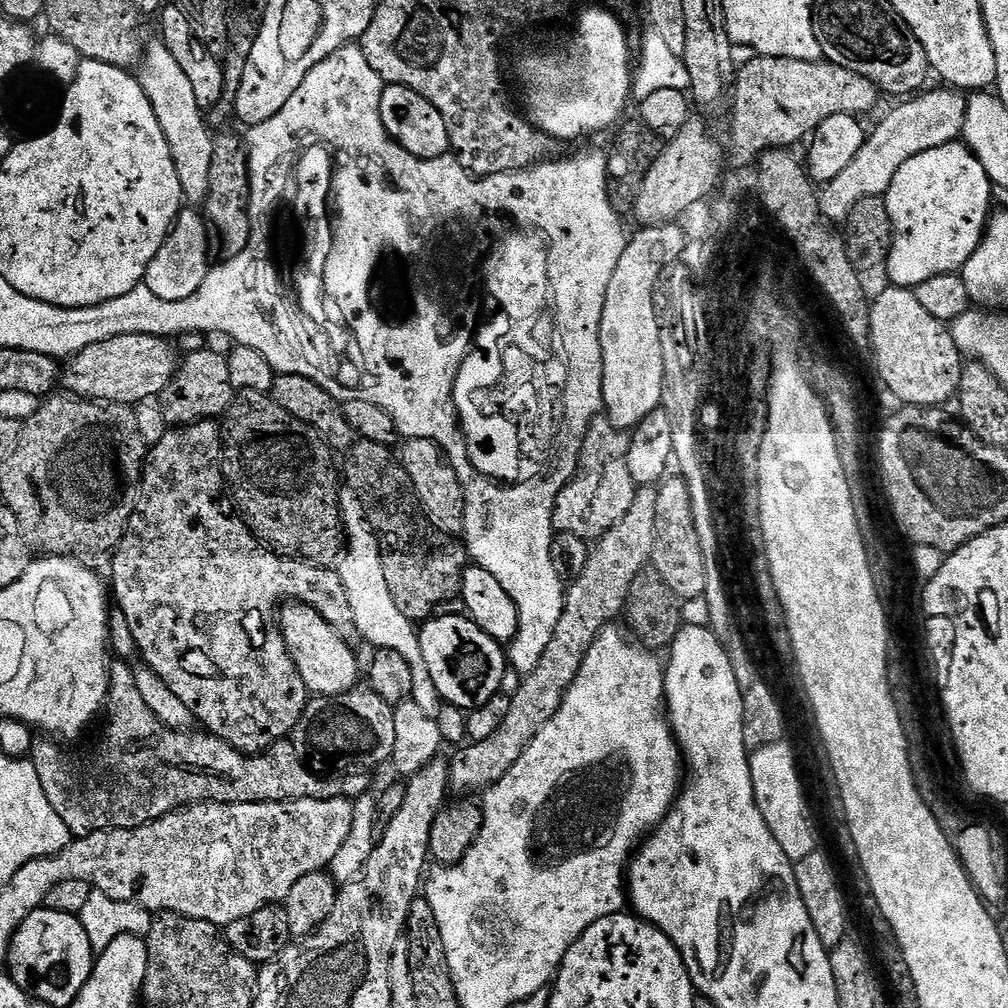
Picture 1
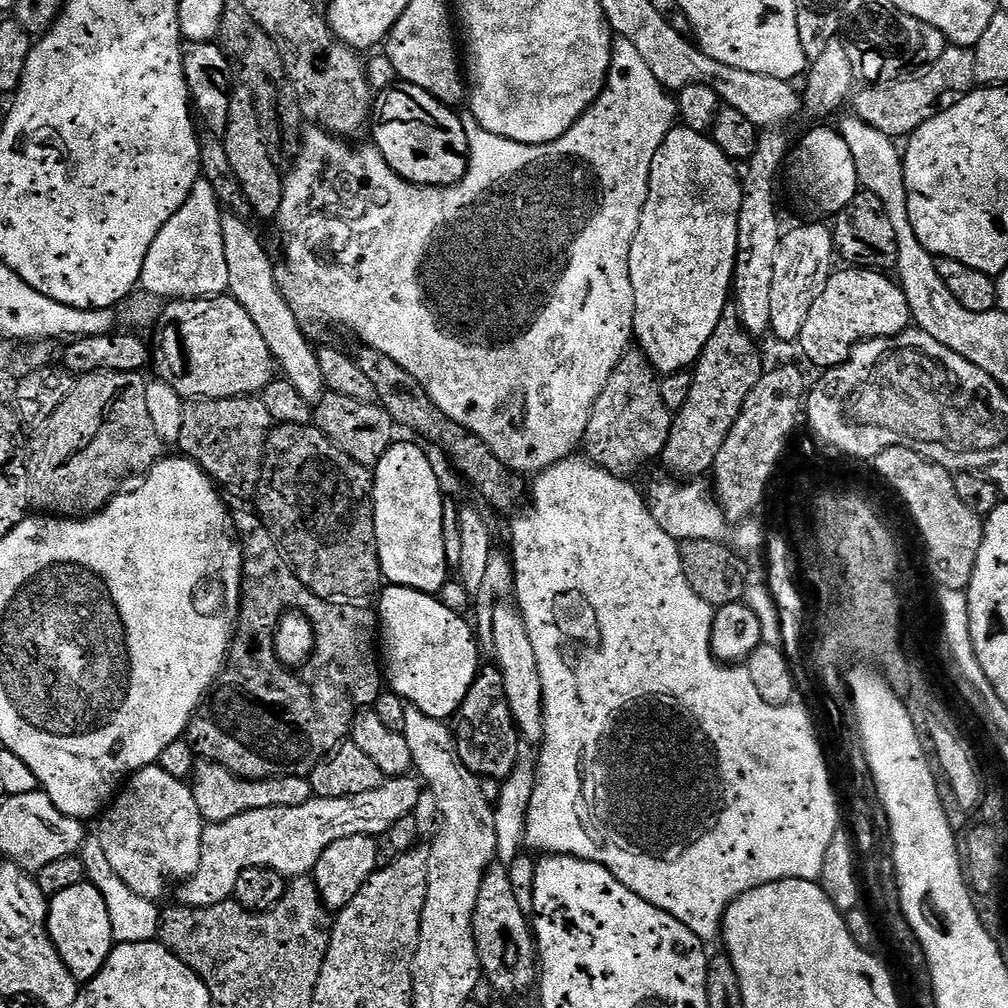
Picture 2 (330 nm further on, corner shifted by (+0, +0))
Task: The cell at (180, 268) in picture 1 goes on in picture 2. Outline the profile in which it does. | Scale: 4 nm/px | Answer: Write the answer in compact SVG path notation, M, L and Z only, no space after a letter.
M206 179L197 180L178 214L174 214L174 218L170 218L170 222L158 230L158 238L154 238L150 254L146 254L139 287L145 292L165 298L207 298L227 293L230 270L226 270L226 246L222 242L223 221L222 205L214 194L214 186L210 186Z

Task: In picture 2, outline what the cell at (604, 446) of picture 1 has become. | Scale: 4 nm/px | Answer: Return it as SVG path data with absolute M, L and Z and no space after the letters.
M639 350L625 352L624 357L618 362L618 366L614 366L602 394L598 394L598 398L590 410L590 422L586 426L582 445L587 459L593 460L610 474L632 478L635 477L635 472L643 464L650 463L655 456L656 459L663 457L664 447L670 438L674 414L668 409L666 402L662 400L660 381L661 377L648 359L644 357L643 352Z

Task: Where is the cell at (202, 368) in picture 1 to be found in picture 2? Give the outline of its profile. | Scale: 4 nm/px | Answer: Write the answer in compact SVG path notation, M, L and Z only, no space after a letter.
M256 396L196 400L185 407L178 448L200 465L225 493L252 498L264 478L264 451L273 427L270 410Z

